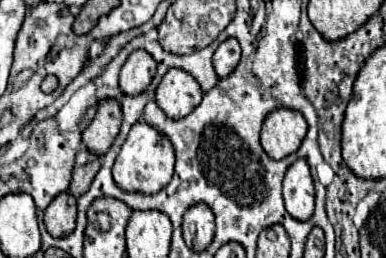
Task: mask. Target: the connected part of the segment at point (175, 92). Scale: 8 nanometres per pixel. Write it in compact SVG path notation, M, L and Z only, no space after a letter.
M170 69L156 89L156 103L168 119L186 117L202 101L202 91L186 71Z

